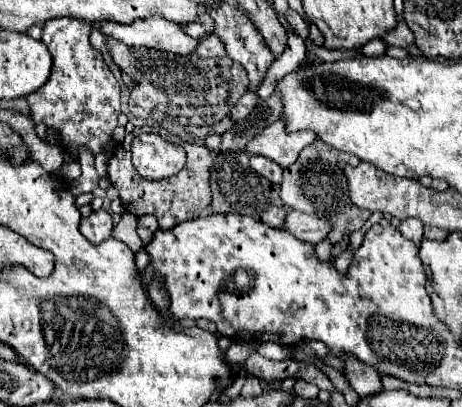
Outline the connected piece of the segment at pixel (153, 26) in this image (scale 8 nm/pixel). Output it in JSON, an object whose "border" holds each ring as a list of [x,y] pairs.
{"border":[[[162,17],[138,19],[130,25],[120,25],[114,21],[102,21],[100,33],[104,37],[114,37],[128,47],[148,47],[178,55],[188,55],[196,51],[198,41],[188,37],[180,25],[166,21]]]}

